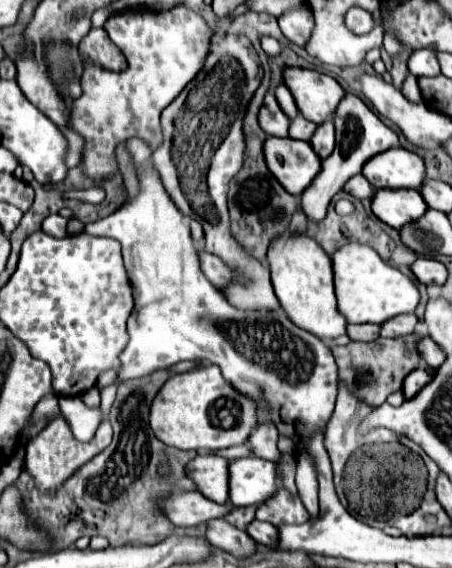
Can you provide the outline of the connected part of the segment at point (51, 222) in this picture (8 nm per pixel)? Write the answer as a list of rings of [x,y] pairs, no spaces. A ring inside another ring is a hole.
[[[50,215],[50,217],[46,217],[44,219],[44,223],[42,223],[42,229],[48,233],[48,235],[52,235],[52,237],[66,237],[68,233],[66,233],[66,219],[64,217],[60,217],[60,215]]]

